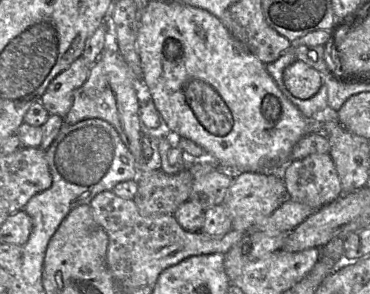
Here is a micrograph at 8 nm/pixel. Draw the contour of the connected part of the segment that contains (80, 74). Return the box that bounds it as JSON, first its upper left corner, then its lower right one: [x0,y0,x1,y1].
[40,56,90,118]

